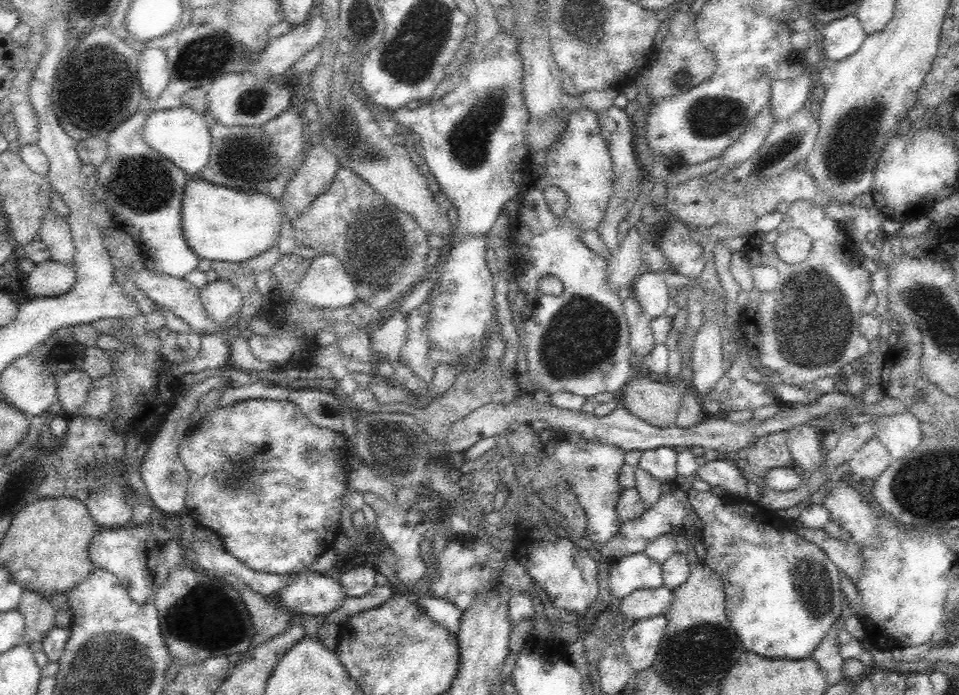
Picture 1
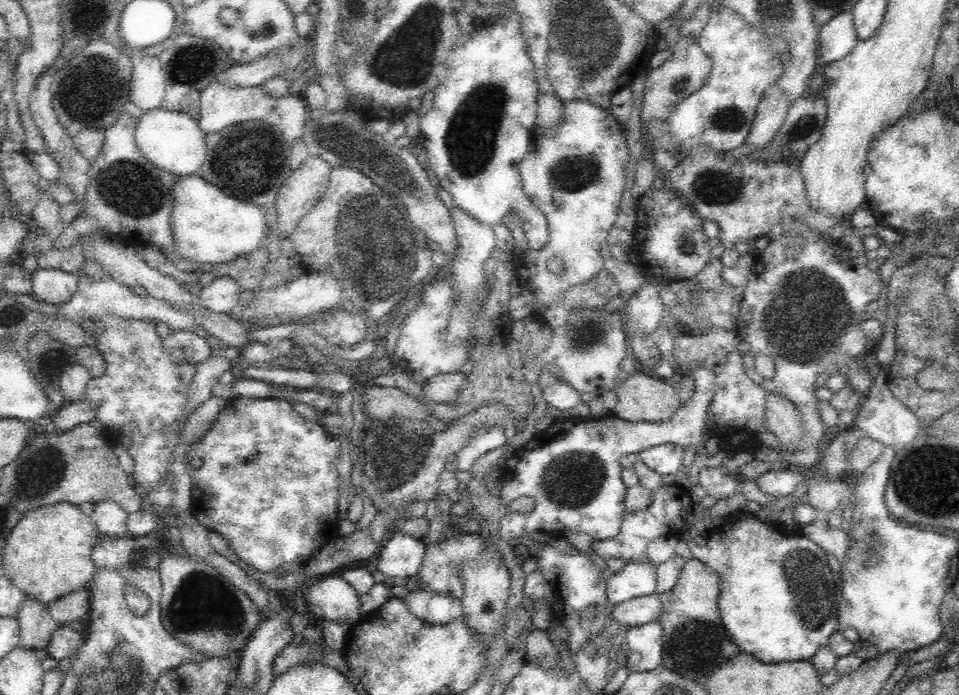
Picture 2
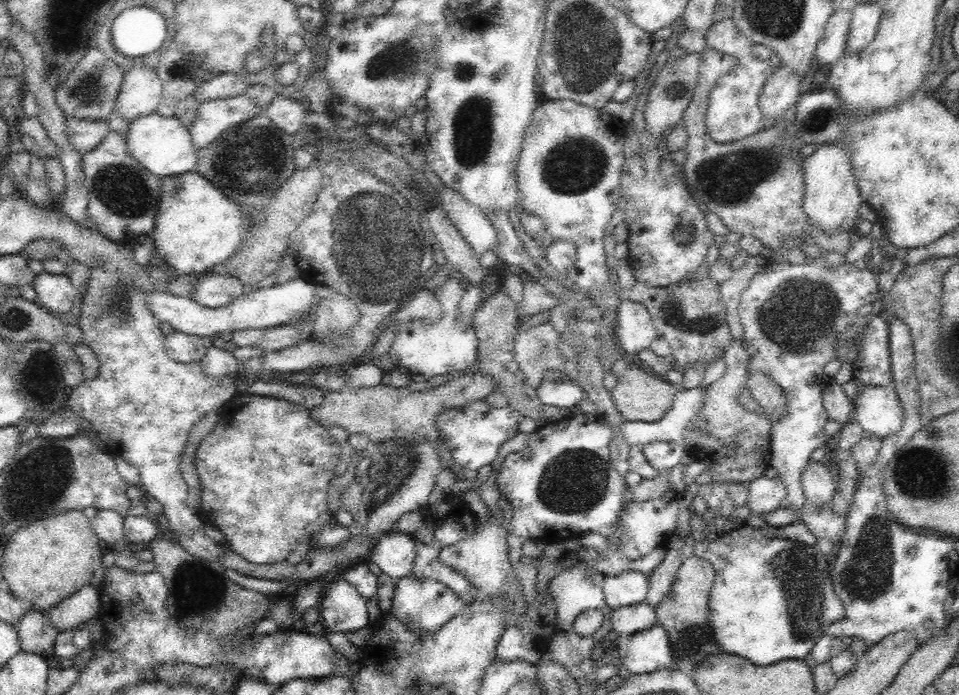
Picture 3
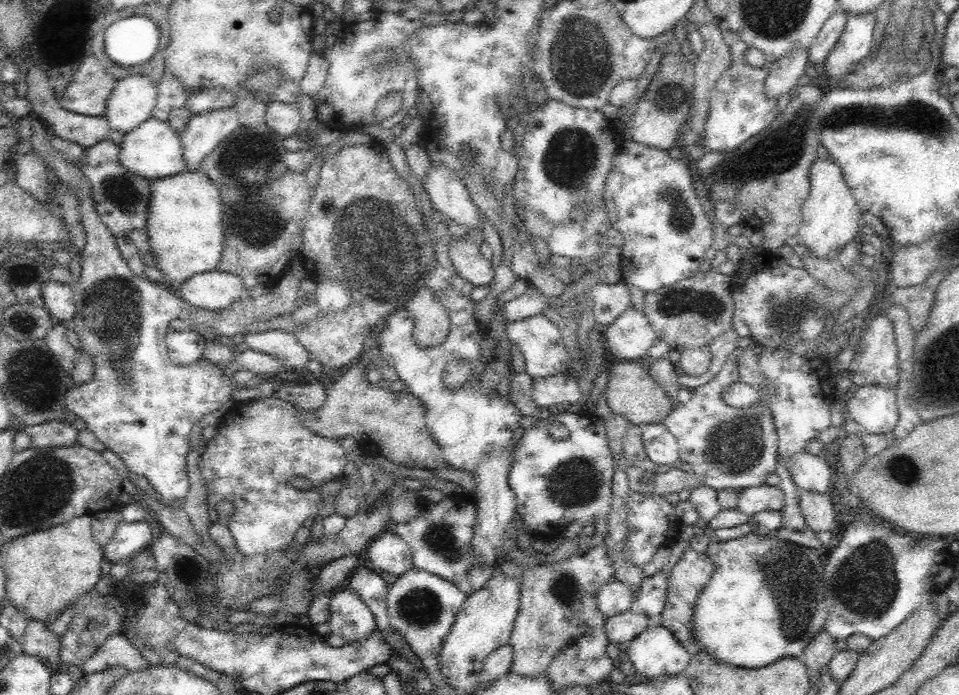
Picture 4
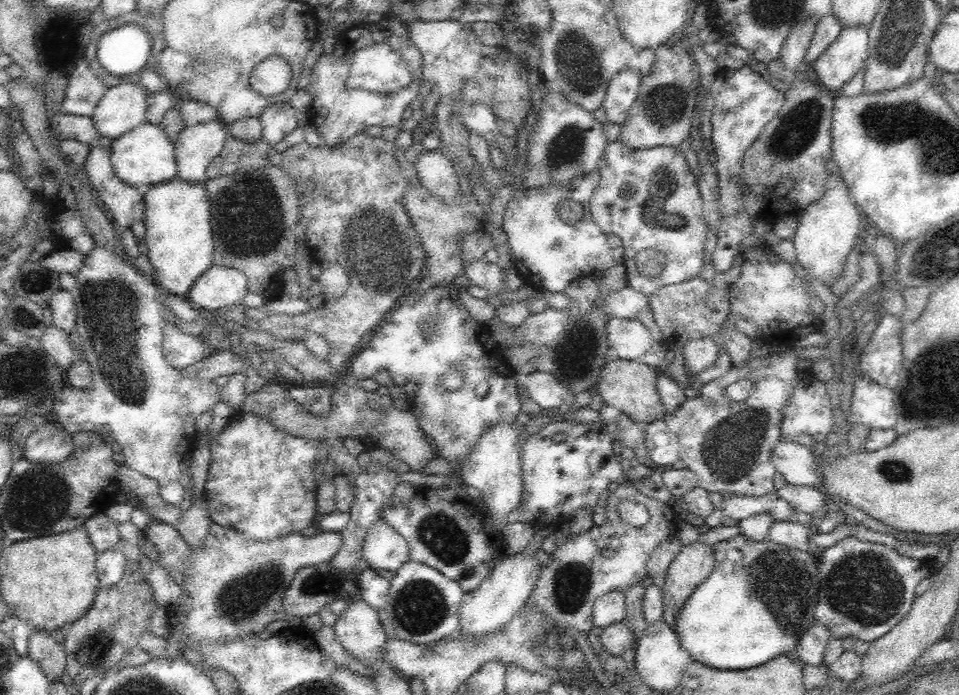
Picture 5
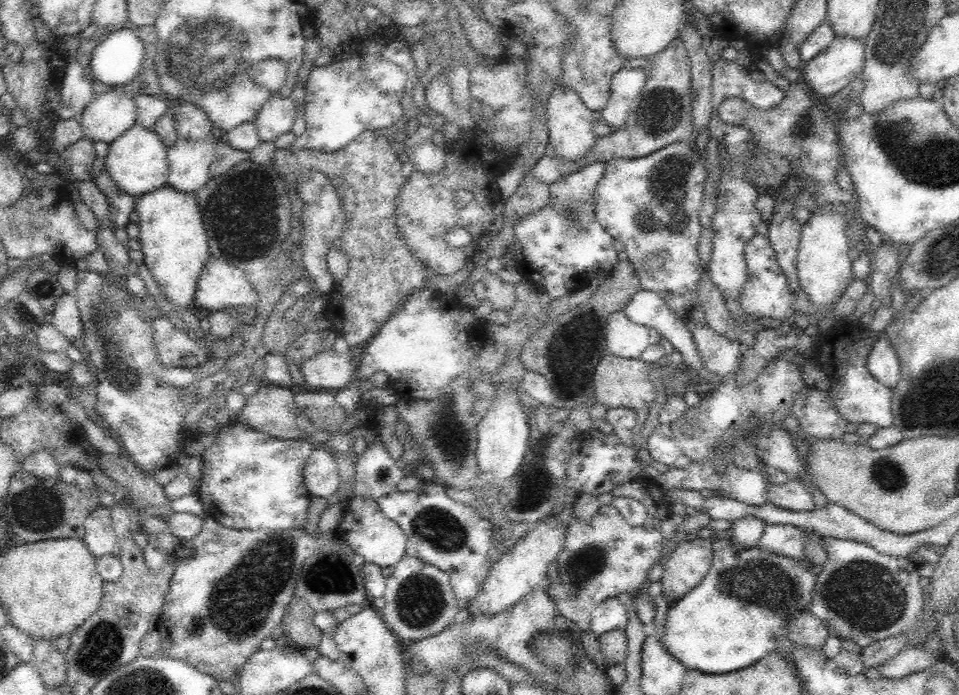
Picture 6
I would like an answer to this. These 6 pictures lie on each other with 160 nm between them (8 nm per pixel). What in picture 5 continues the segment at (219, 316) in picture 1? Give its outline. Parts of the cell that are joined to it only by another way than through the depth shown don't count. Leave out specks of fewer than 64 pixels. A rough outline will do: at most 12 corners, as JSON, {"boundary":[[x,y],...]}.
{"boundary":[[212,266],[188,290],[206,310],[243,303],[248,281],[240,270]]}

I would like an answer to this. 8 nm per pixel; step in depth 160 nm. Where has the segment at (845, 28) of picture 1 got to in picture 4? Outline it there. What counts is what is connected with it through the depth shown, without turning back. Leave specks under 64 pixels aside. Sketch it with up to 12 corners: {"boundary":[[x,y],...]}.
{"boundary":[[841,9],[827,18],[807,50],[810,63],[822,64],[844,32]]}

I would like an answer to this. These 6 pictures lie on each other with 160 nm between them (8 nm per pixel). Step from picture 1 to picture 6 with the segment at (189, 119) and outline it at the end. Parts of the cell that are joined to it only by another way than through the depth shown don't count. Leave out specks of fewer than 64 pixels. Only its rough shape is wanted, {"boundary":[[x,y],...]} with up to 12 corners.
{"boundary":[[134,123],[110,143],[105,169],[139,197],[167,185],[167,150]]}

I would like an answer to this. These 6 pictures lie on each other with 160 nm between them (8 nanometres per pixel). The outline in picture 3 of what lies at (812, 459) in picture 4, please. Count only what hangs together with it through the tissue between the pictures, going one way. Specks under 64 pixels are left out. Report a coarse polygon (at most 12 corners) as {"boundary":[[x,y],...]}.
{"boundary":[[822,462],[802,473],[806,505],[822,506],[837,482]]}

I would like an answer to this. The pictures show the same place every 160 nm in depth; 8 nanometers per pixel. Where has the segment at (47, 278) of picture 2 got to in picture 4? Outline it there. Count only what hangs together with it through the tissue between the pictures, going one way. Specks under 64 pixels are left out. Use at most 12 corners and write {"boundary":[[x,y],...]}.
{"boundary":[[42,286],[43,307],[57,323],[73,320],[74,287]]}

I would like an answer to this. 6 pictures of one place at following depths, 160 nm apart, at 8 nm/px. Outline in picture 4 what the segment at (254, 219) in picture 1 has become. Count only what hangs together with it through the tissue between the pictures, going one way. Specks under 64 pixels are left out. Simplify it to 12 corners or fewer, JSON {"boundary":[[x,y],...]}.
{"boundary":[[202,172],[150,181],[146,230],[166,285],[214,270],[218,188]]}

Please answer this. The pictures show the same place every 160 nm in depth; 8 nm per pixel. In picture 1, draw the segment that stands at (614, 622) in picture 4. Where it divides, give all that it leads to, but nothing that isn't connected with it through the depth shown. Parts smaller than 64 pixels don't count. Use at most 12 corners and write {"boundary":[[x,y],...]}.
{"boundary":[[638,589],[620,599],[625,618],[665,615],[673,589]]}

